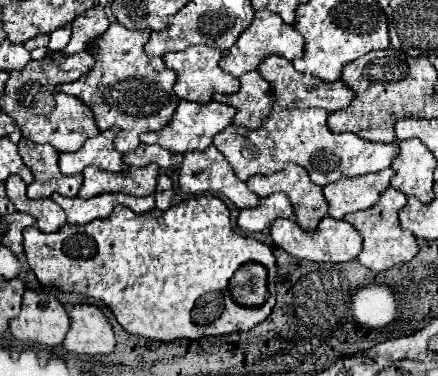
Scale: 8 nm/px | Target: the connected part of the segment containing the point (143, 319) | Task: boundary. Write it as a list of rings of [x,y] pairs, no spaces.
[[[198,196],[198,198],[190,198],[186,202],[180,202],[180,204],[174,204],[170,206],[168,210],[158,210],[158,208],[152,208],[150,212],[146,214],[136,214],[132,212],[130,208],[126,206],[118,206],[114,208],[114,212],[108,216],[108,218],[102,218],[102,220],[92,220],[90,224],[86,226],[74,226],[74,224],[64,224],[60,230],[56,232],[40,232],[36,226],[32,228],[24,228],[24,254],[26,254],[26,262],[28,266],[32,268],[32,272],[36,274],[38,282],[44,286],[44,288],[58,288],[62,292],[76,292],[76,294],[84,294],[88,298],[96,298],[100,302],[104,302],[112,314],[116,316],[118,324],[130,332],[130,334],[136,334],[136,336],[144,336],[144,338],[150,338],[150,340],[160,340],[160,342],[174,342],[174,340],[180,340],[180,338],[188,338],[188,340],[198,340],[198,338],[204,338],[204,336],[222,336],[222,334],[232,334],[232,332],[242,332],[242,330],[250,330],[254,324],[262,322],[268,318],[268,314],[272,312],[272,306],[274,306],[274,288],[270,284],[270,298],[262,304],[262,306],[240,306],[232,300],[232,296],[228,294],[228,280],[232,278],[232,274],[244,264],[244,262],[258,262],[262,264],[268,274],[270,274],[270,282],[276,274],[276,260],[272,256],[272,250],[268,246],[264,246],[262,242],[254,240],[254,238],[244,238],[240,234],[236,234],[230,226],[230,212],[226,208],[226,204],[216,198],[216,196]]]

